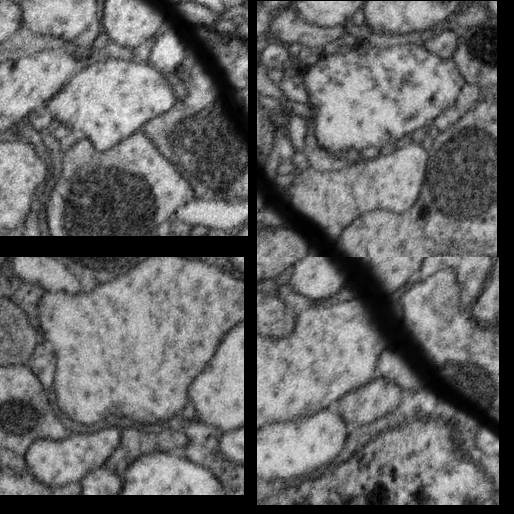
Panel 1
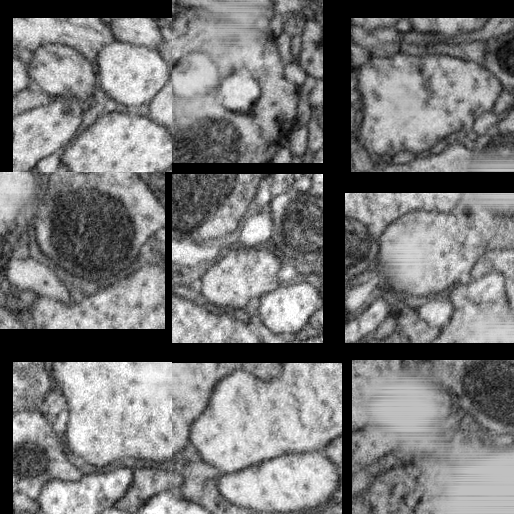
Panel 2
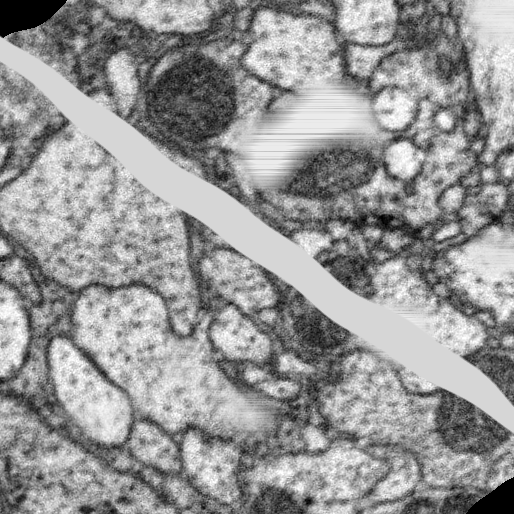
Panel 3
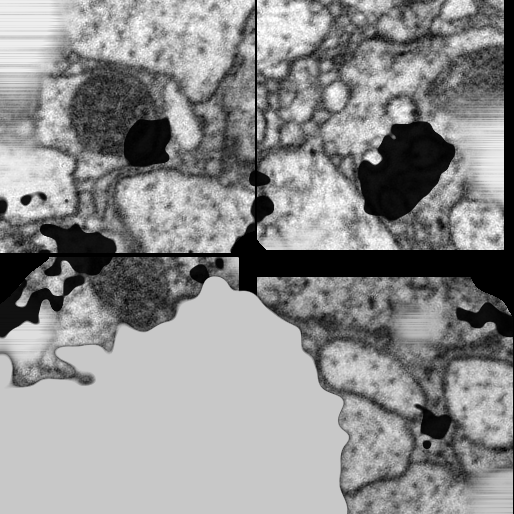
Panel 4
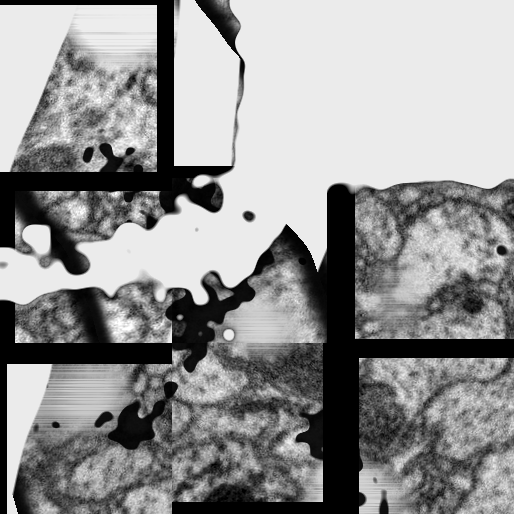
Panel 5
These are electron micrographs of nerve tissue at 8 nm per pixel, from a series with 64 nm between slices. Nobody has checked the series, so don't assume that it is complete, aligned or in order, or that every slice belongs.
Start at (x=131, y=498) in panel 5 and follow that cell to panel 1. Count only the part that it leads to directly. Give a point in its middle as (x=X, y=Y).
(x=320, y=276)

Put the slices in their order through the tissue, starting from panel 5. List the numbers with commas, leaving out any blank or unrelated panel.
5, 4, 3, 2, 1

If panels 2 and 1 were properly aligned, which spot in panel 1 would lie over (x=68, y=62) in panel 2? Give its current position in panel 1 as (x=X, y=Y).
(x=69, y=2)

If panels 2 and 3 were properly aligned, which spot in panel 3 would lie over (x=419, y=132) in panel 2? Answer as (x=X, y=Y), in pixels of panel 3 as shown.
(x=473, y=292)

